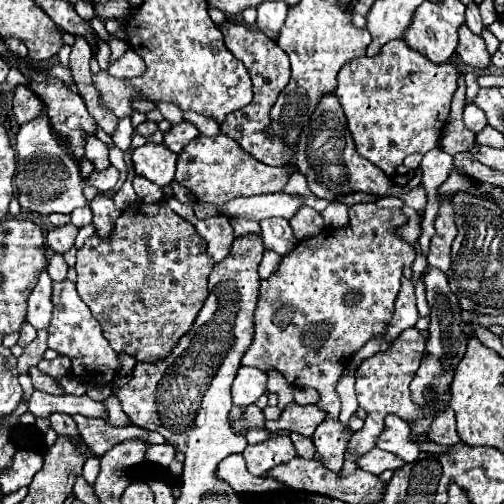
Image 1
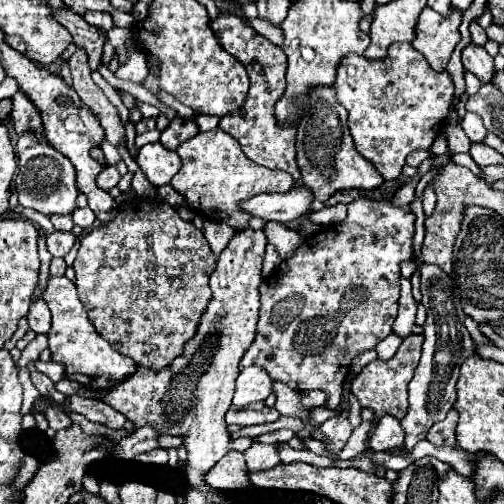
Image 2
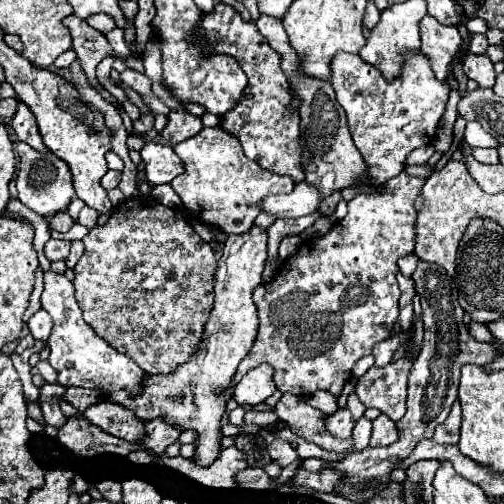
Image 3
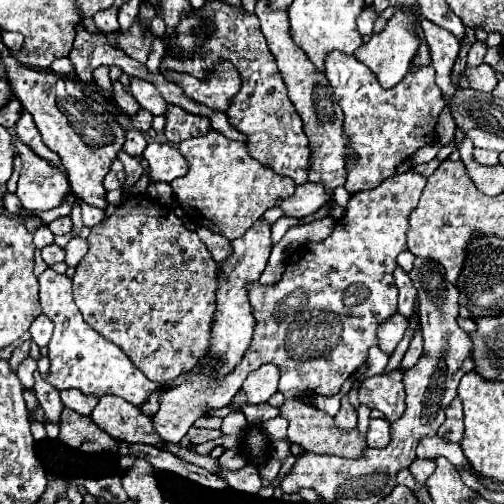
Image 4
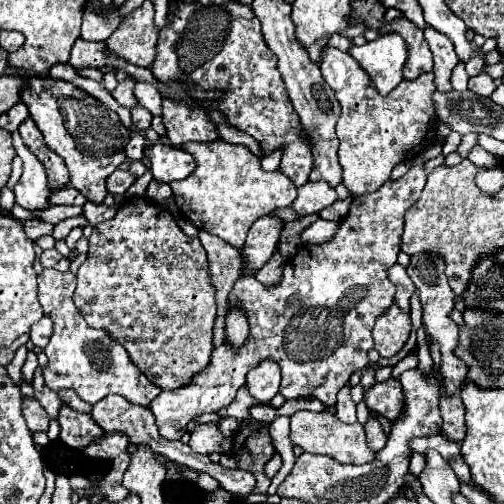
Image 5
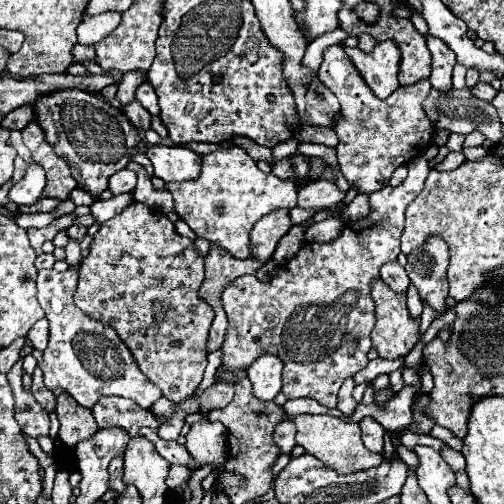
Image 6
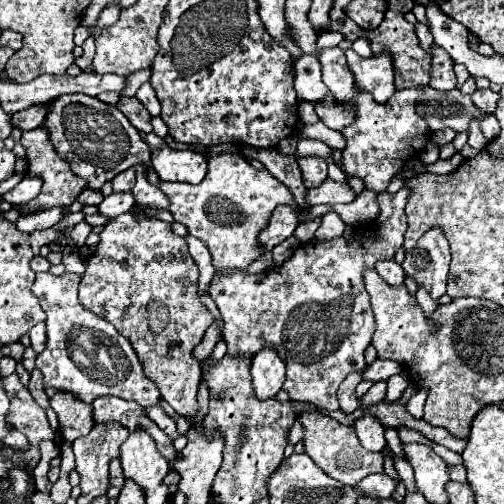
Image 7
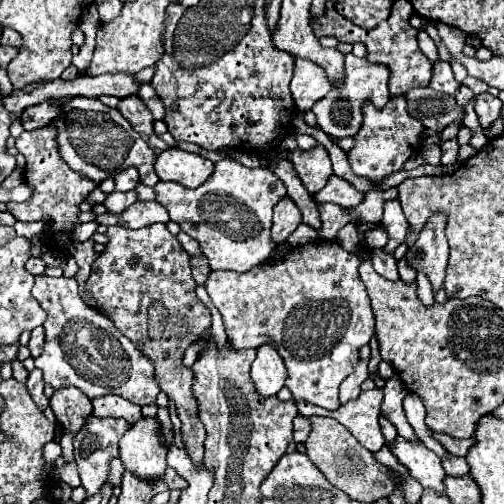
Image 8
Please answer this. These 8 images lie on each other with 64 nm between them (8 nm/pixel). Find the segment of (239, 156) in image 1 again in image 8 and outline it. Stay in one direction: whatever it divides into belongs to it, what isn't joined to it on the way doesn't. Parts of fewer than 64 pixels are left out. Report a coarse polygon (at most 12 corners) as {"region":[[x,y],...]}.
{"region":[[214,162],[196,190],[154,190],[212,270],[248,272],[276,248],[286,196],[268,168]]}

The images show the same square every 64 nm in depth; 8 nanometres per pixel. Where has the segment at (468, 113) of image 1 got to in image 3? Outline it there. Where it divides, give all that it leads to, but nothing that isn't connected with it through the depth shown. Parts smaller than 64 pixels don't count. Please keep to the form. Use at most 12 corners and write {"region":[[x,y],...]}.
{"region":[[480,122],[466,124],[468,146],[494,148],[496,140],[482,130]]}

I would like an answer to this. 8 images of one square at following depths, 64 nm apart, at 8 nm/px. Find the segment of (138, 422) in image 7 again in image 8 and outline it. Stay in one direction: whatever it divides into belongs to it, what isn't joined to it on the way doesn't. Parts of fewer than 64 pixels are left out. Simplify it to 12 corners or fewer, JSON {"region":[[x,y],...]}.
{"region":[[114,394],[94,398],[96,418],[142,418],[140,406]]}

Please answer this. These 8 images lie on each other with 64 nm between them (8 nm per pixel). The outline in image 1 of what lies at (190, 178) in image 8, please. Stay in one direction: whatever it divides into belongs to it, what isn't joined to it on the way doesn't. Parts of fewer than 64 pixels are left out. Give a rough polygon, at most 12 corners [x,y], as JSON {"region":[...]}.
{"region":[[148,142],[132,152],[134,172],[168,186],[176,154]]}

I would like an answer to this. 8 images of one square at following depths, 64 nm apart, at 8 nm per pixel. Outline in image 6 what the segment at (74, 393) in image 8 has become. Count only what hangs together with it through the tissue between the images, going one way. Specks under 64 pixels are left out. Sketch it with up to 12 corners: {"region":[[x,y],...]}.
{"region":[[58,396],[58,438],[70,448],[98,430],[90,410]]}

